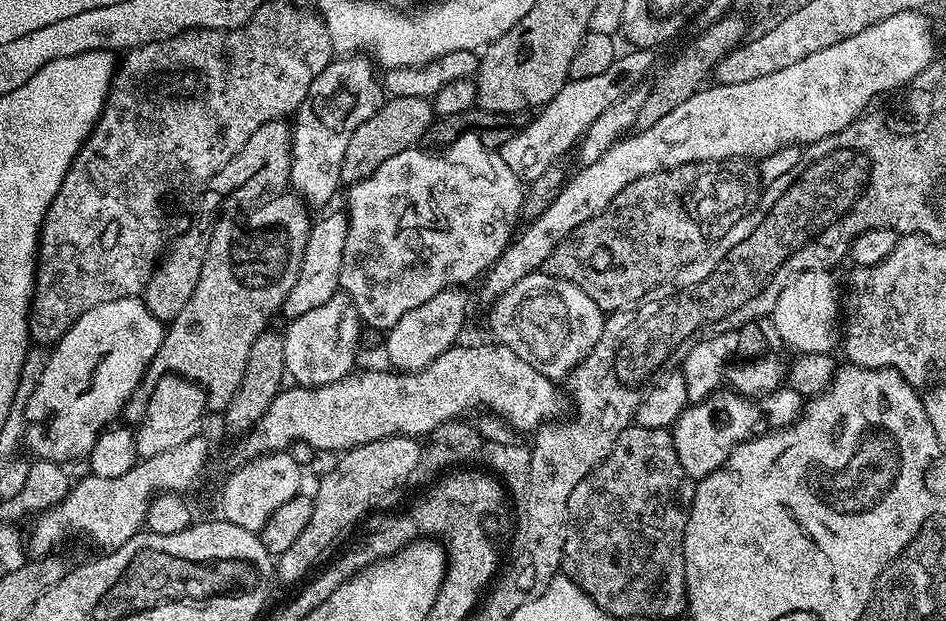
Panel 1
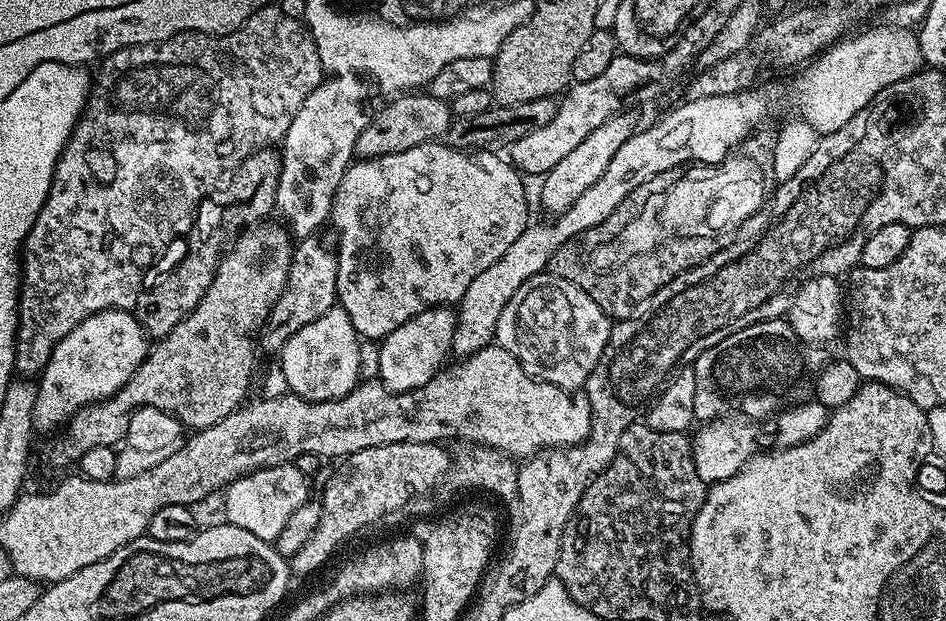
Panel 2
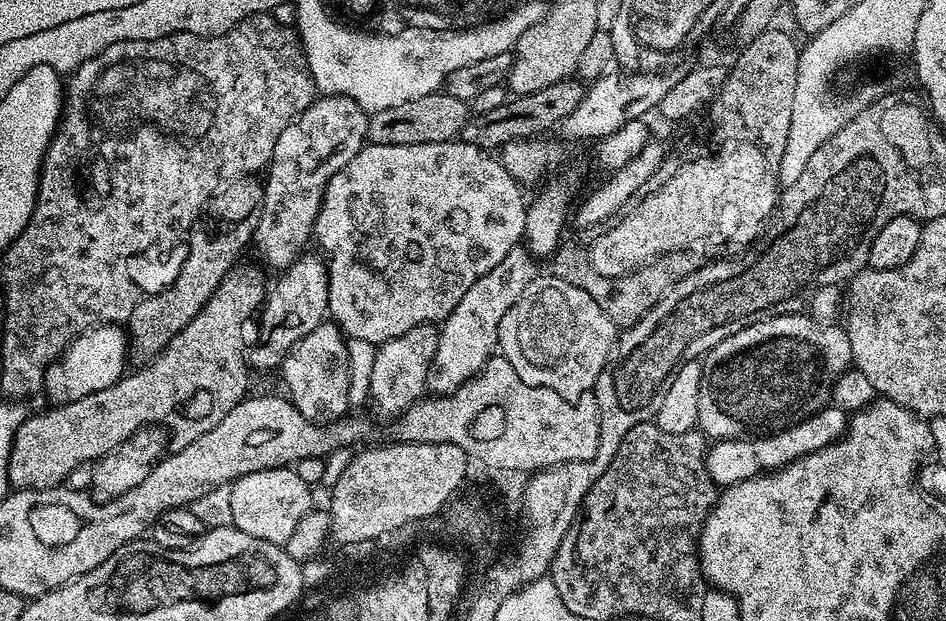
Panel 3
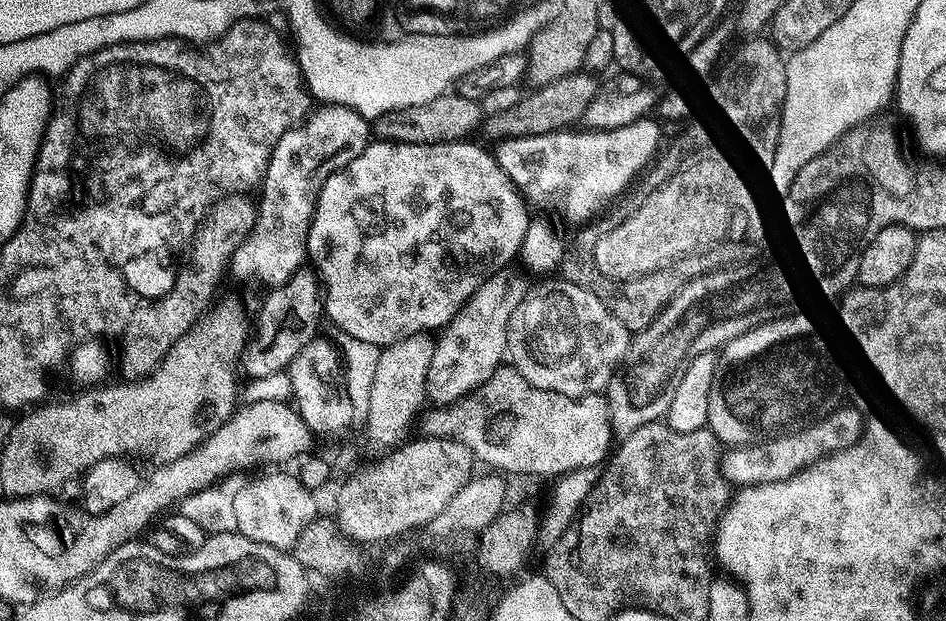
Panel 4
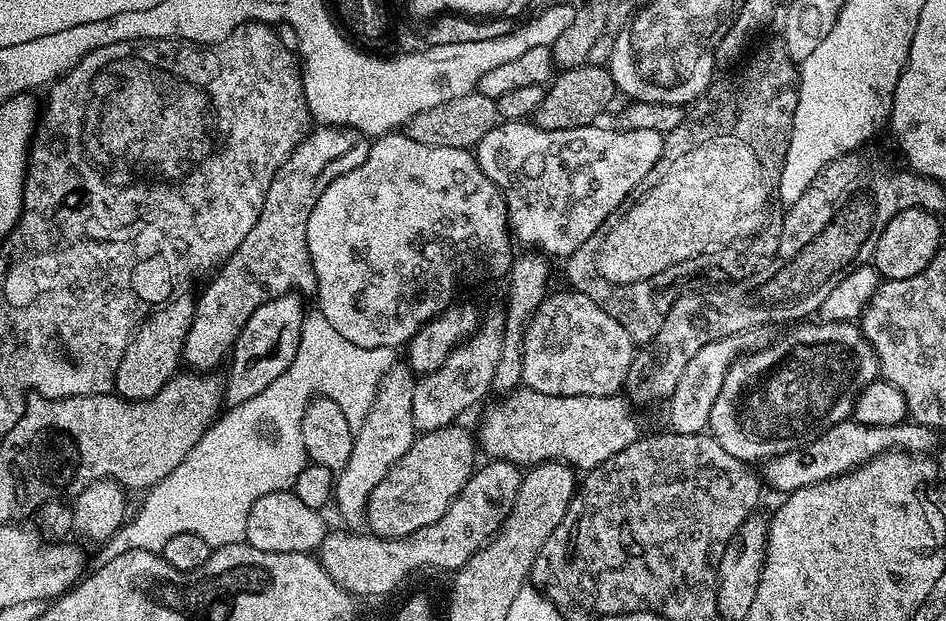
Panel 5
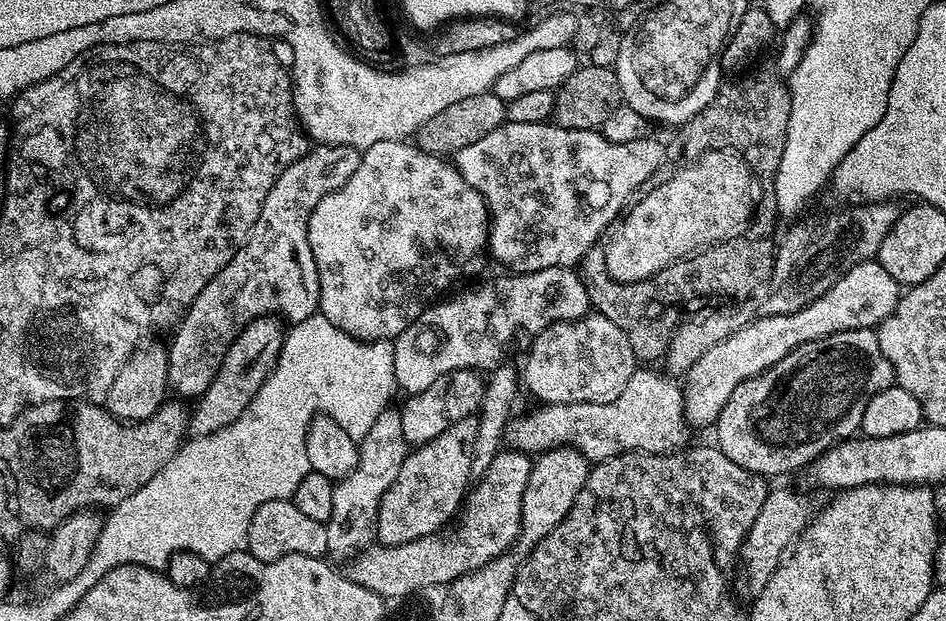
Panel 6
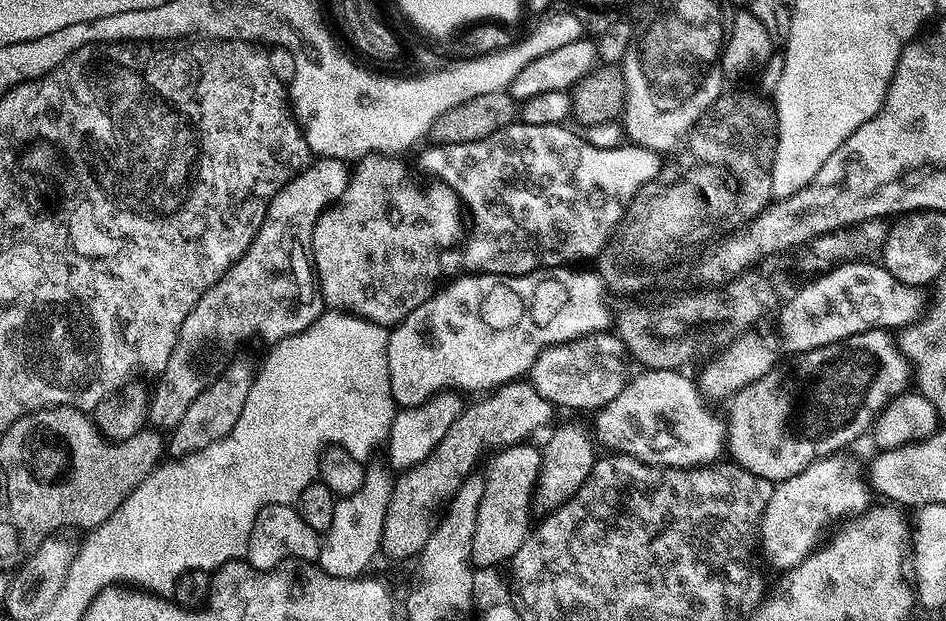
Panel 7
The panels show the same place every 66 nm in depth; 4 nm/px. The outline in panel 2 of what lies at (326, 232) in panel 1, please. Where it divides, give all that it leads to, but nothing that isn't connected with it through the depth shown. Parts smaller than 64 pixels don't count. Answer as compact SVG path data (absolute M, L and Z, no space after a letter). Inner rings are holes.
M313 234L303 237L292 249L292 261L286 278L286 286L278 300L270 310L270 314L264 319L258 332L258 344L272 354L279 353L280 347L287 340L294 338L302 326L310 326L314 318L322 318L326 310L330 310L337 303L336 283L338 282L338 270L336 269L336 252L328 249L320 241L319 235Z

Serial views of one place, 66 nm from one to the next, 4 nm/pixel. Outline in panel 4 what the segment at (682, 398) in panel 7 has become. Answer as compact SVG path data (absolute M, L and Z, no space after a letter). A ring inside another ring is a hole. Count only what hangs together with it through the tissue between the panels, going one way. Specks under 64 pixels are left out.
M511 366L497 368L486 383L457 404L437 407L426 416L424 436L459 440L479 463L516 476L559 478L579 468L596 468L605 463L614 444L612 415L603 395L567 396L542 390L530 386Z

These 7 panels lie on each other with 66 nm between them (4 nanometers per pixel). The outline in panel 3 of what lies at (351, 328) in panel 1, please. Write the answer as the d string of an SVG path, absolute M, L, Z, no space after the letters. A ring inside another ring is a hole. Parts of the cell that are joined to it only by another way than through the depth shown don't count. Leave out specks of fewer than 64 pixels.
M325 322L310 330L310 334L286 354L278 372L284 375L287 399L307 420L338 420L349 411L352 369L346 337L335 323Z

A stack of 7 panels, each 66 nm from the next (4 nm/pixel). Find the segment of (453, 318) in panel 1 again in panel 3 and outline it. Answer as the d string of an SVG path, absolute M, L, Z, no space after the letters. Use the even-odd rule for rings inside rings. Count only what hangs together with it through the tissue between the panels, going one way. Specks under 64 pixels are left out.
M419 324L414 326L414 330L406 330L406 334L398 334L398 338L390 338L375 349L376 357L370 360L372 369L368 390L371 403L376 403L378 411L385 412L391 418L399 417L401 412L425 395L439 337L436 324Z

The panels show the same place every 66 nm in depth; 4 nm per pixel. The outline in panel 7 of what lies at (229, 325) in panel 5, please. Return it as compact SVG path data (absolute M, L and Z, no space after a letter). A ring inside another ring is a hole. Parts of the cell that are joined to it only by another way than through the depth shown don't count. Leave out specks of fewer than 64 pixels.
M322 156L313 159L307 168L303 168L293 178L287 180L282 186L282 190L278 190L274 194L274 198L270 202L270 206L264 215L262 226L258 230L258 234L254 238L254 242L250 242L250 246L246 250L246 254L242 254L242 258L238 258L238 262L234 262L226 270L226 274L222 274L222 278L214 286L210 286L210 290L206 290L206 294L202 294L202 298L198 298L198 302L194 306L194 310L190 310L190 314L186 314L186 322L182 322L180 333L176 339L174 350L170 354L170 358L166 362L164 371L159 373L160 380L150 392L150 401L148 403L148 424L156 430L171 430L178 426L178 422L182 422L182 414L186 414L186 409L189 408L190 402L194 402L194 398L198 398L198 394L202 394L209 388L217 378L224 373L224 368L229 362L234 359L235 350L239 344L244 344L247 340L252 340L255 336L261 336L267 342L275 342L282 338L290 338L294 334L298 334L302 330L306 330L310 325L317 320L317 318L326 311L324 303L324 295L320 293L320 285L316 279L316 266L312 263L312 235L314 234L314 226L318 222L318 218L326 209L332 207L338 198L342 198L342 190L346 190L348 185L348 177L350 175L350 168L345 161L338 158L330 158L329 156Z

